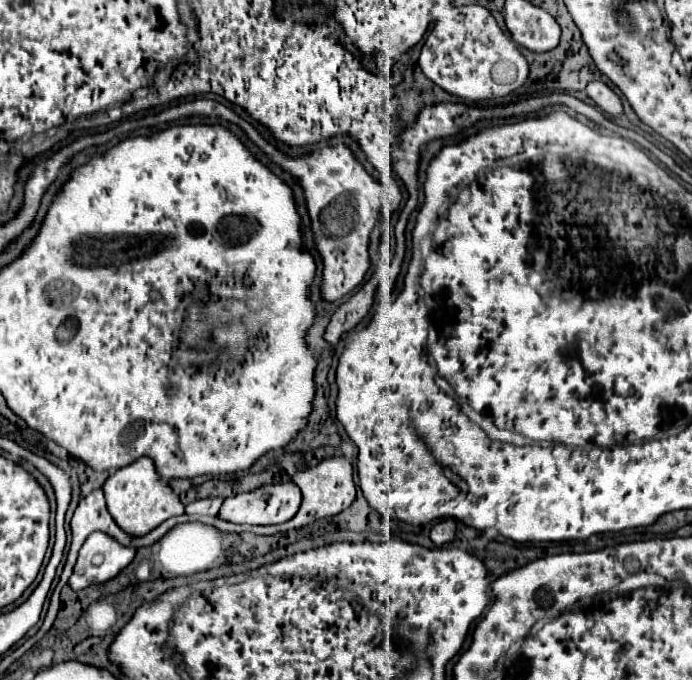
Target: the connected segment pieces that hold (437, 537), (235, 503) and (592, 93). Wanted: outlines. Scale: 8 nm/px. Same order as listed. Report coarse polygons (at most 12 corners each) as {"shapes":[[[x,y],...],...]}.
{"shapes":[[[439,521],[431,541],[441,547],[455,539],[455,521]],[[293,481],[261,485],[225,499],[219,517],[275,525],[297,515]],[[601,81],[587,95],[607,113],[623,115],[621,99]]]}

